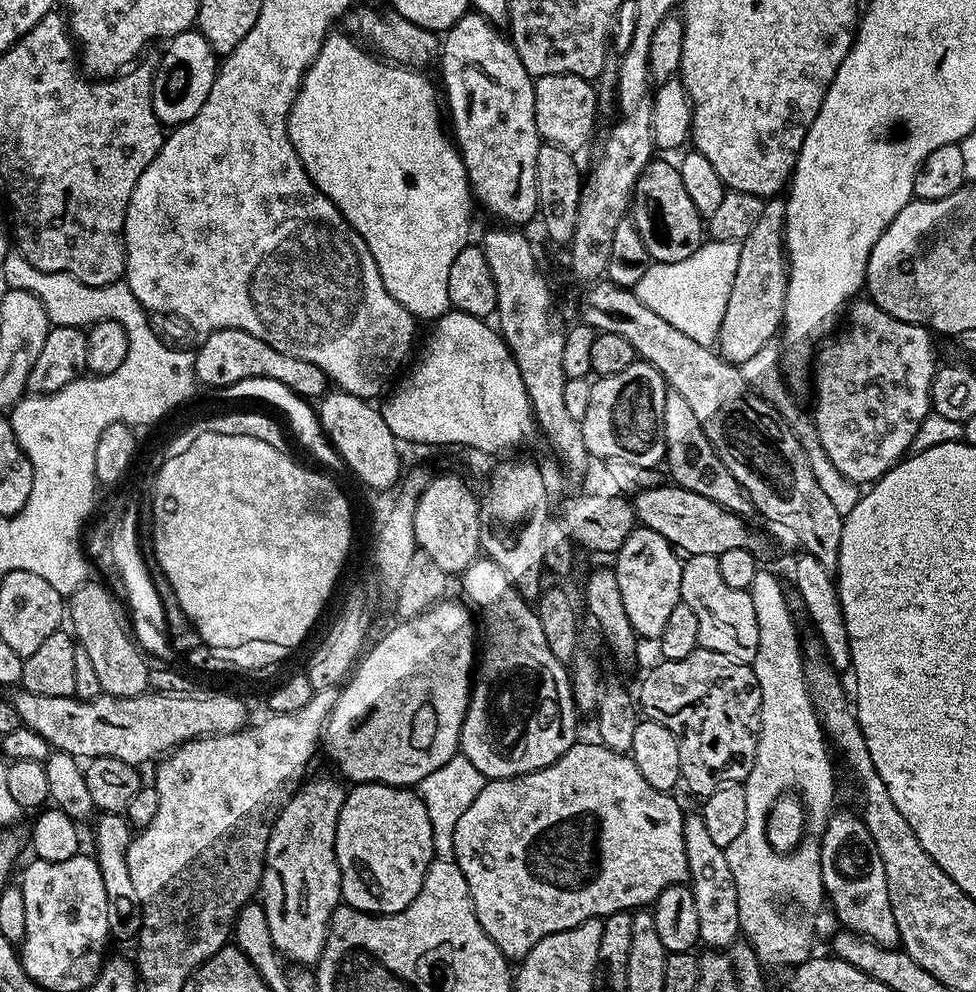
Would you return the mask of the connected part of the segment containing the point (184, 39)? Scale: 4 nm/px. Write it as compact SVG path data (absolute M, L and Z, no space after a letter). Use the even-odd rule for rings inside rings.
M189 30L167 41L164 57L154 68L152 77L152 105L161 125L175 126L190 122L202 102L210 98L210 86L214 86L218 71L218 57L199 30Z

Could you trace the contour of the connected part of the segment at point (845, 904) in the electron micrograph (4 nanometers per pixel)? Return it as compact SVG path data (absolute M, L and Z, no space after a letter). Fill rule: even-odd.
M840 810L833 811L829 818L829 824L826 830L821 834L821 870L822 882L824 883L824 894L827 903L836 911L836 916L841 920L843 927L850 932L856 932L859 936L865 936L867 940L873 940L880 948L900 948L900 935L898 934L898 922L894 922L894 910L890 906L890 894L886 886L886 870L882 866L882 858L878 854L878 846L874 846L874 838L870 838L870 830L866 830L863 819L859 815L856 816L852 812L840 812Z

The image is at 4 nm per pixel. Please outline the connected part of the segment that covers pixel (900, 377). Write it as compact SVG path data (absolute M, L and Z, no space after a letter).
M860 298L847 309L846 323L838 335L817 351L814 357L816 409L811 409L810 415L818 430L822 450L826 450L826 458L830 458L830 462L834 462L838 471L853 484L871 485L899 464L911 449L920 423L930 415L932 379L938 367L932 339L933 333L924 325L902 322L886 314L886 310L872 303L871 299Z

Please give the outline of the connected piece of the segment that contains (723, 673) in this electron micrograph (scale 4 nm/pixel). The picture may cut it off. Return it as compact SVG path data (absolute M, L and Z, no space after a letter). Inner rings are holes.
M697 646L693 652L686 654L686 658L678 658L677 660L661 659L660 664L656 664L644 676L644 681L640 684L640 696L638 692L638 704L642 709L643 715L649 720L658 722L662 726L666 726L666 730L670 730L676 735L678 742L678 758L680 759L680 774L683 783L688 783L688 788L694 795L699 798L705 798L711 795L716 789L725 785L739 785L750 774L750 766L754 766L754 754L756 753L756 738L758 735L758 717L760 714L760 687L758 686L758 678L754 674L751 663L743 660L735 660L726 654L718 654L714 650L706 650Z

